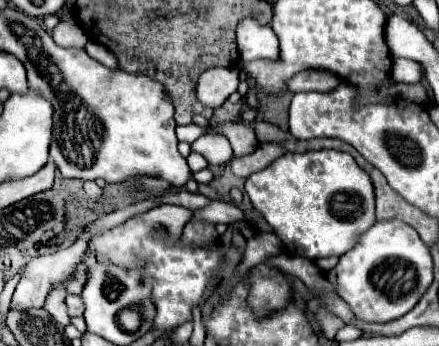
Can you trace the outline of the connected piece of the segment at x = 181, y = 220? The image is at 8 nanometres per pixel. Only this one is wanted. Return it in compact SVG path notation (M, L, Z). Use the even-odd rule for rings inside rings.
M161 205L157 209L151 209L143 213L143 219L147 223L161 223L168 229L169 237L167 245L174 243L181 236L185 223L193 217L193 209L177 207L177 205Z

